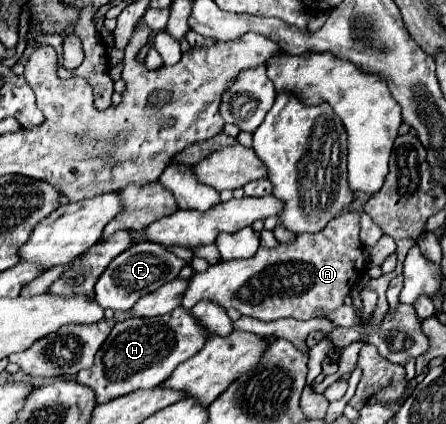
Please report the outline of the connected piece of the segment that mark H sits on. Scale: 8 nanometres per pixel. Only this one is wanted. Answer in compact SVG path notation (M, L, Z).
M182 307L154 319L126 319L114 325L112 333L98 349L94 365L80 371L76 381L96 393L96 403L106 403L138 389L152 389L168 379L182 361L196 355L206 339L208 335L200 323Z

